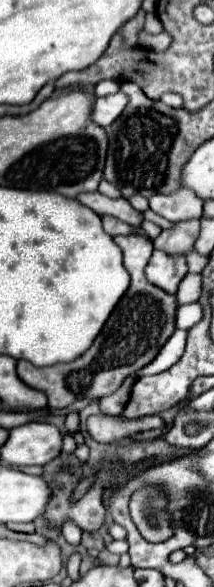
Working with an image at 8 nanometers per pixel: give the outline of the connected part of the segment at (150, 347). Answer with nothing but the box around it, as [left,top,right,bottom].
[18,234,176,410]

